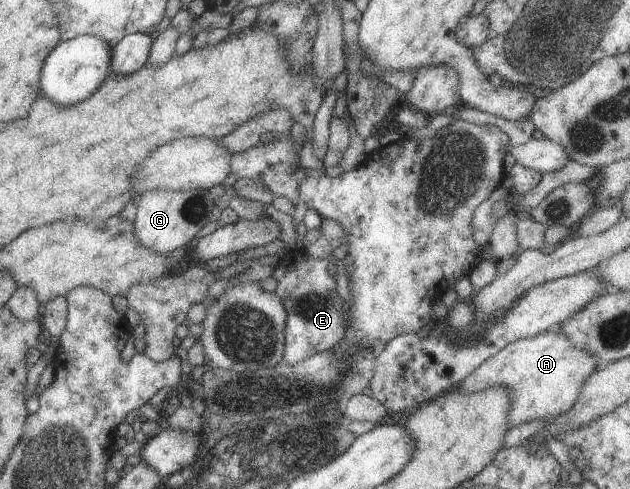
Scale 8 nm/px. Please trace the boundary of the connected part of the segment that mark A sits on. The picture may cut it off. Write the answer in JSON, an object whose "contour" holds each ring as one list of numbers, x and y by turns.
{"contour":[[546,330,531,338,509,343,496,355,481,363,463,379,458,391,477,392,494,386,506,386,511,391,509,427,533,419,545,420,572,409,581,394,586,379,604,365,590,350,574,345,560,330]]}

